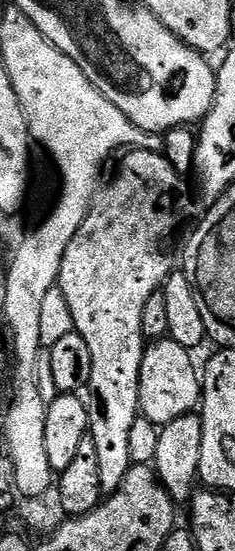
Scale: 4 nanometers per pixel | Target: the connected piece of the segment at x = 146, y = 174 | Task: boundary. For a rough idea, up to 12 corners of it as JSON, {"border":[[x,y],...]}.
{"border":[[128,150],[61,261],[104,496],[133,466],[141,309],[180,172]]}

